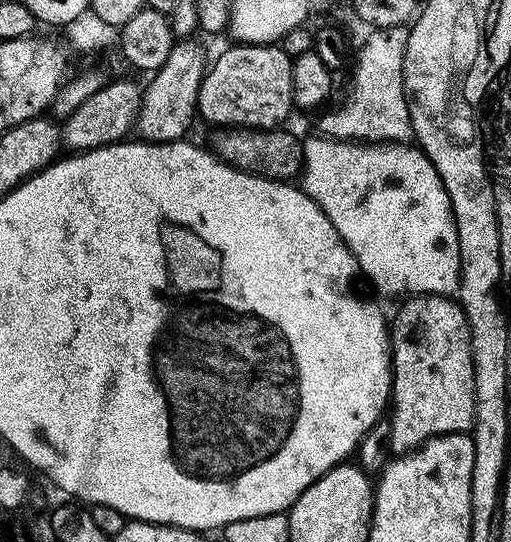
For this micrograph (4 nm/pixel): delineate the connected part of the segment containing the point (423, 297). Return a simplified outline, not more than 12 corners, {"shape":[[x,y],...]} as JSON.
{"shape":[[455,297],[390,322],[391,453],[476,424],[472,330]]}

